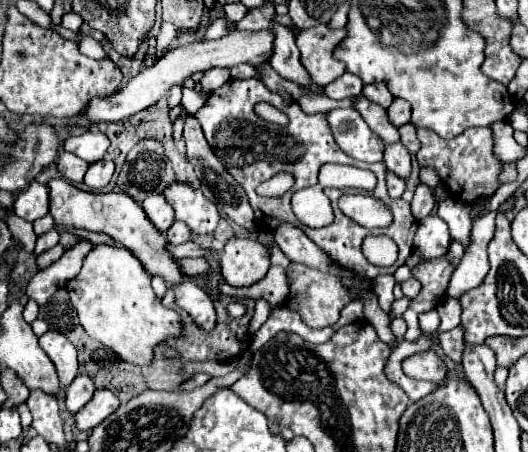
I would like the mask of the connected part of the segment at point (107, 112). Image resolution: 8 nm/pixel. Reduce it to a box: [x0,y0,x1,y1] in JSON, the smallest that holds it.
[80,29,274,129]

